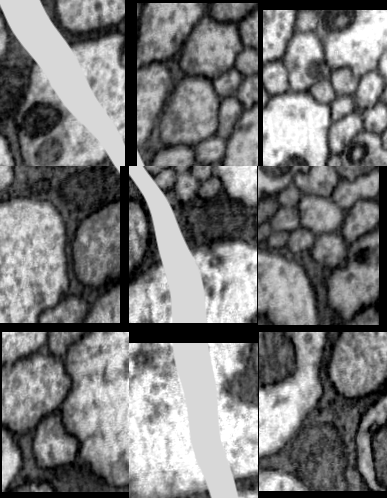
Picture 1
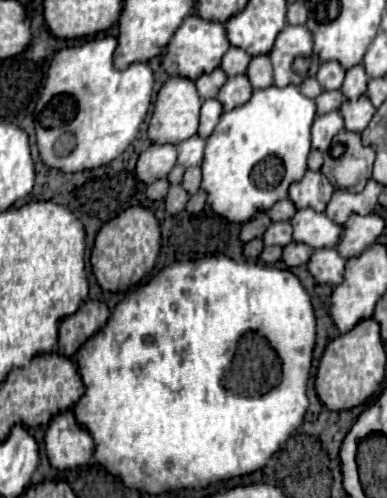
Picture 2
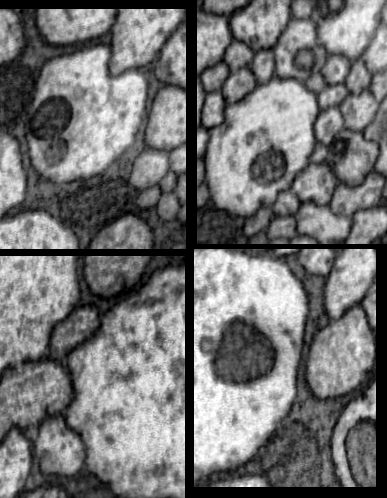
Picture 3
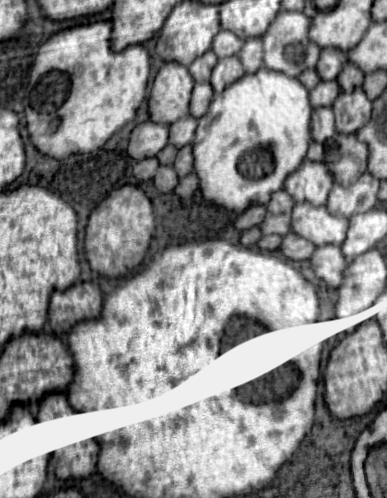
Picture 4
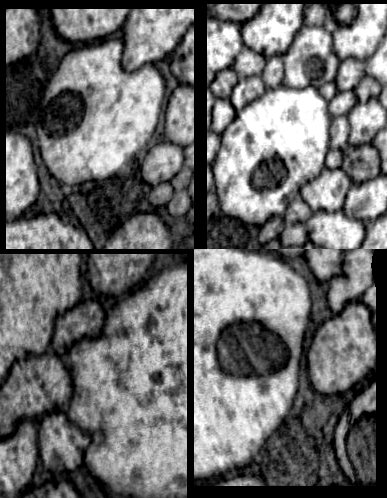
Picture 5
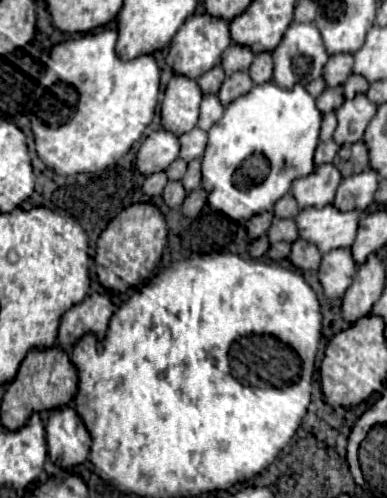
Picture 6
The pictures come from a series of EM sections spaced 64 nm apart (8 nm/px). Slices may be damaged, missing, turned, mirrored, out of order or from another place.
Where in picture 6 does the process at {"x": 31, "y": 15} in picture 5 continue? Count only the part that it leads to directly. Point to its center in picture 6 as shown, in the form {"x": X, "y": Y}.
{"x": 10, "y": 25}

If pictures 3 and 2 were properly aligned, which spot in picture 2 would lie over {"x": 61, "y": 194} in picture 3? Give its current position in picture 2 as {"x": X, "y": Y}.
{"x": 69, "y": 185}

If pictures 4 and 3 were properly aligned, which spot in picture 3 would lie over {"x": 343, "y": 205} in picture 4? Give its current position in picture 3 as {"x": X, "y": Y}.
{"x": 347, "y": 201}

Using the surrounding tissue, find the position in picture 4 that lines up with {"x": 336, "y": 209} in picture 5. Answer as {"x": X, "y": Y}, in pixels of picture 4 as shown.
{"x": 321, "y": 203}

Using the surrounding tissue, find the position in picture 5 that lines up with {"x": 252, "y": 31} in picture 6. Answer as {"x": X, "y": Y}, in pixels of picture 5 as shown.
{"x": 265, "y": 34}

